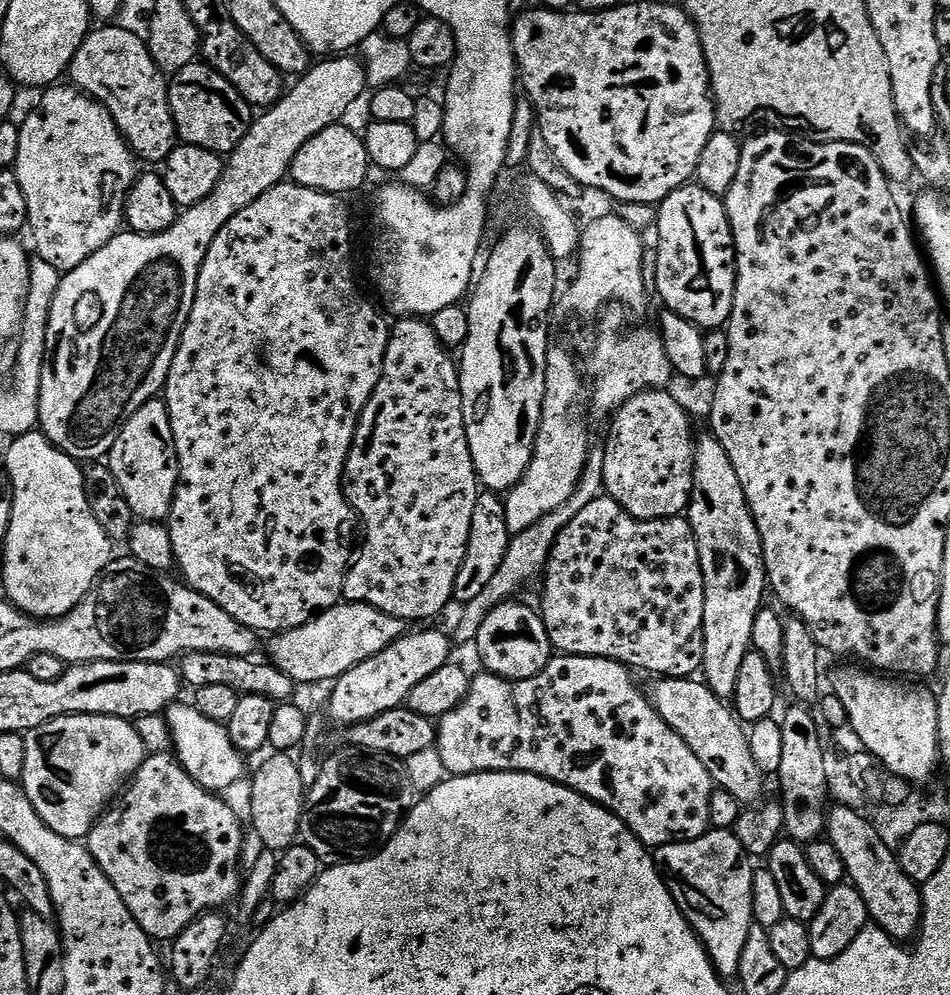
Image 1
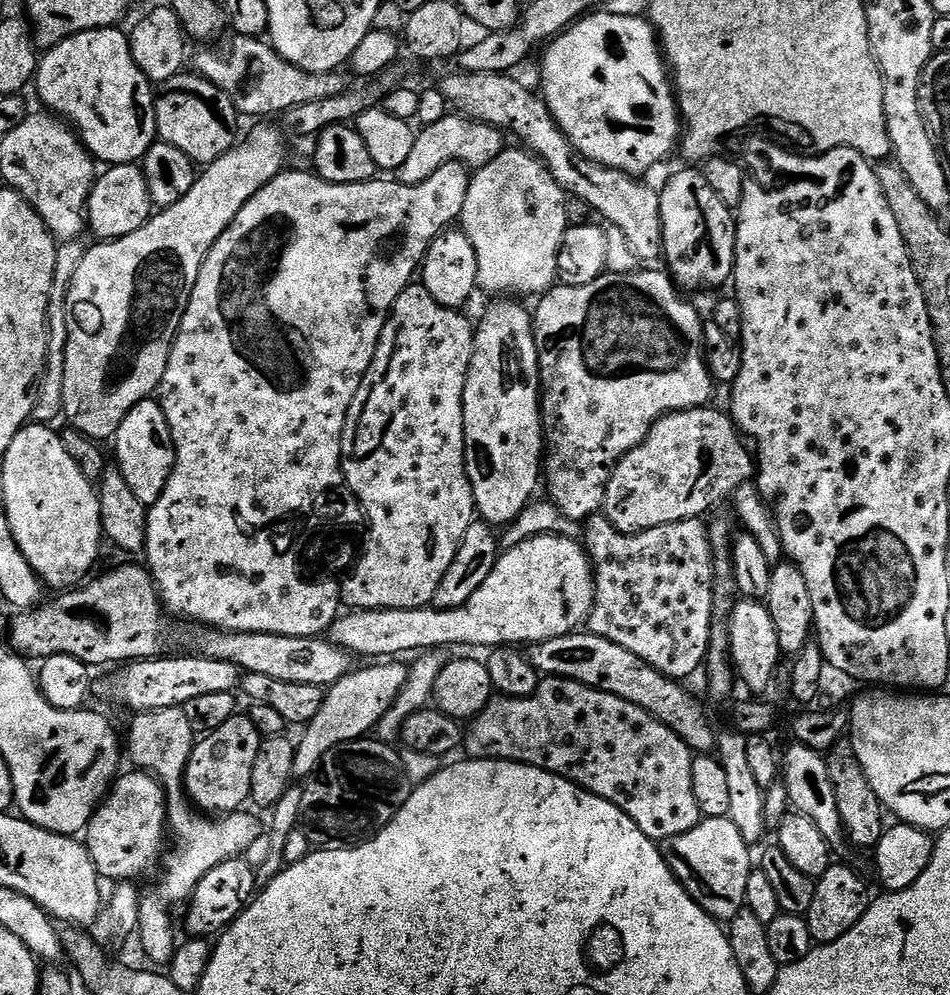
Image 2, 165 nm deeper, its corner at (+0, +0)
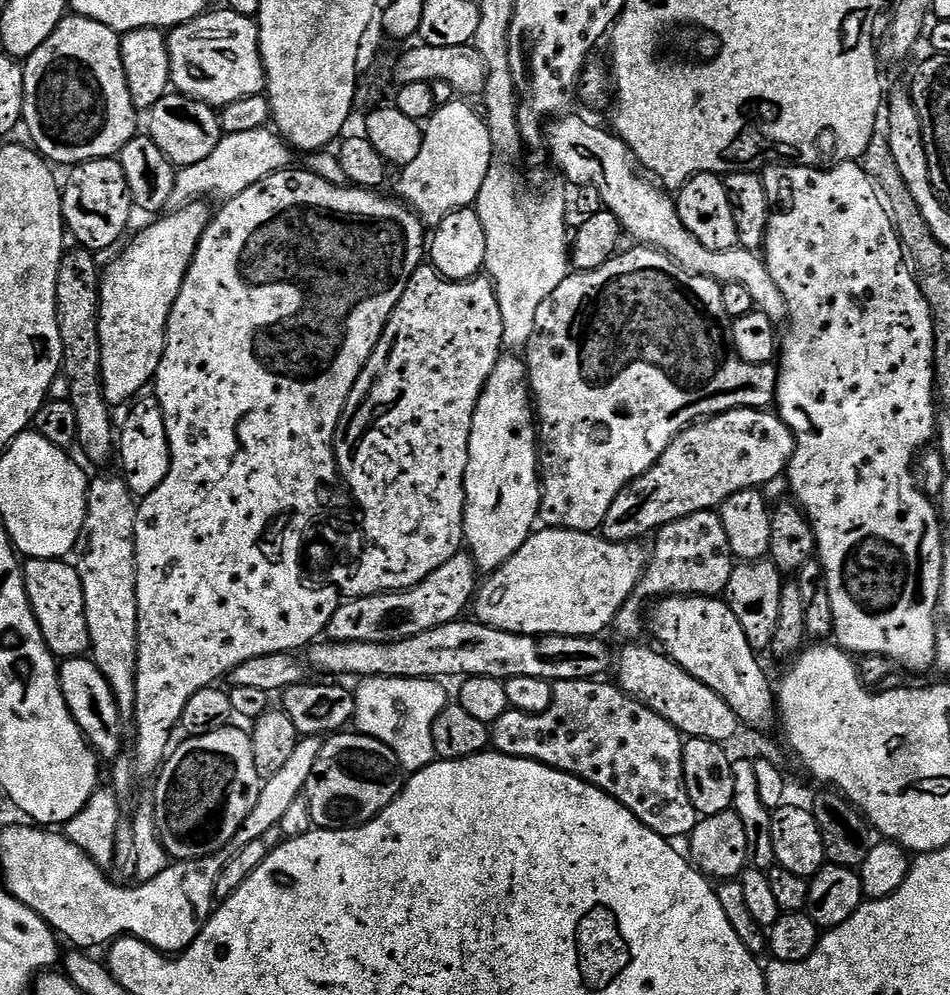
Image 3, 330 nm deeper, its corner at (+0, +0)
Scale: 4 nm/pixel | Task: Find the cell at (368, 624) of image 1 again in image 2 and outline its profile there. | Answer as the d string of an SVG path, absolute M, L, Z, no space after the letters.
M560 535L536 536L501 551L486 582L462 606L352 610L349 616L336 617L330 639L356 658L400 658L403 652L420 654L425 649L456 644L483 650L531 646L577 631L592 613L595 601L596 577L583 543Z

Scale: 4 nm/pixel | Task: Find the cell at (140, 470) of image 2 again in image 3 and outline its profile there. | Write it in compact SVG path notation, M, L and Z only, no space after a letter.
M154 398L144 399L137 399L127 409L128 417L125 418L124 425L119 425L118 428L118 460L120 456L120 464L124 467L122 475L128 483L128 489L137 498L149 496L151 492L158 490L158 486L162 486L162 478L166 478L172 461L164 412Z

